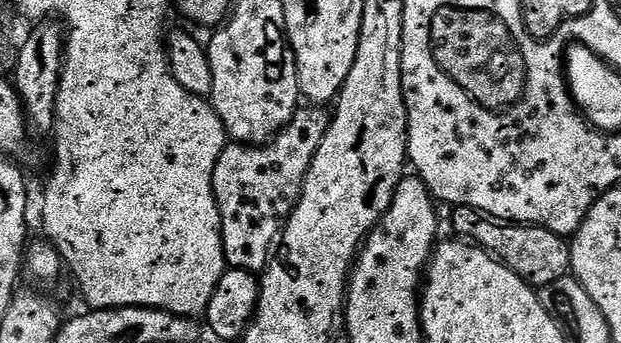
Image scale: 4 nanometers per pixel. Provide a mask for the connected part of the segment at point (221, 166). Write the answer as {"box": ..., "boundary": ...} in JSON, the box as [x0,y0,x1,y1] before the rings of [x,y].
{"box":[212,106,330,274],"boundary":[[[302,106],[268,144],[227,143],[216,162],[212,186],[220,210],[222,245],[229,267],[255,274],[265,272],[272,259],[272,249],[298,204],[304,178],[329,125],[330,116],[325,107]]]}

